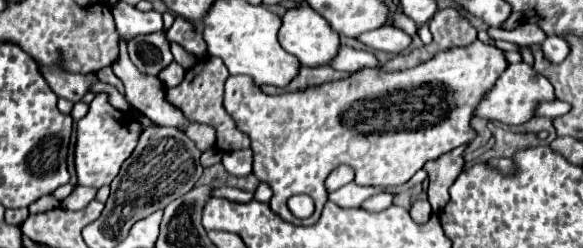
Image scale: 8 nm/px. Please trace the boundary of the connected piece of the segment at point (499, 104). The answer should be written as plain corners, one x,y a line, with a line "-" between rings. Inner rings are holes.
476,39
468,47
438,53
430,61
412,69
396,73
364,69
348,79
332,81
330,85
320,85
318,89
306,89
300,93
266,95
260,89
256,89
256,85
252,85
248,77
238,75
230,75
224,89
226,111
236,121
236,127
244,131
252,141
254,151
252,173
262,183
268,183
272,187
274,197
270,201
270,207
284,221
292,221
294,225
312,225
318,221
328,195
324,189
324,179
328,177
330,171
334,171
340,165
350,165
354,169
358,185
380,185
380,187
400,185
406,183
418,169
422,169
426,161
440,157
440,153
448,153
448,149
472,141
476,137
476,131
470,127
474,113
490,121
520,125
534,115
534,105
538,101
550,99
554,99
554,89
546,77
538,75
530,65
508,65
502,49
482,43
480,39
-
298,193
306,193
314,199
316,209
308,219
294,217
286,205
288,199

